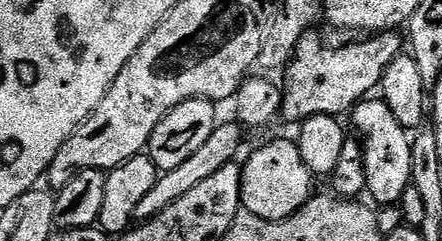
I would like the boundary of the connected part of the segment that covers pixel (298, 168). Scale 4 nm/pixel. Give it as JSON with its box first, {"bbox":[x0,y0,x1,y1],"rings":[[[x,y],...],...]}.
{"bbox":[242,139,312,223],"rings":[[[278,139],[275,143],[266,143],[259,151],[250,155],[242,168],[242,205],[245,211],[261,219],[275,223],[292,217],[312,198],[310,182],[312,176],[304,157],[300,157],[297,142]]]}

